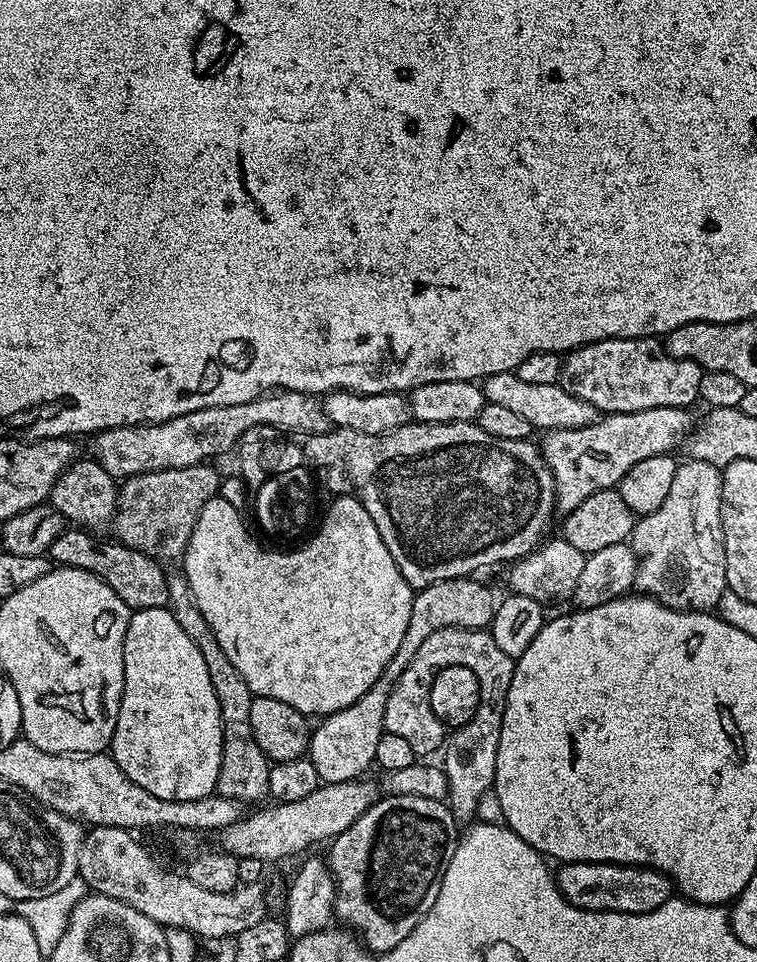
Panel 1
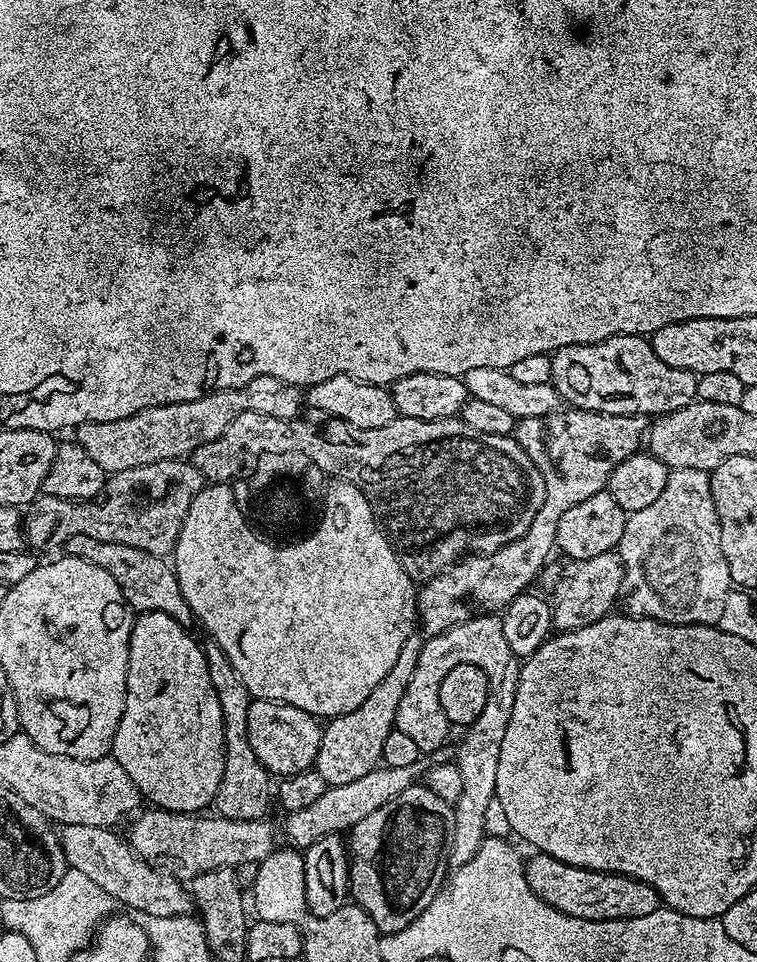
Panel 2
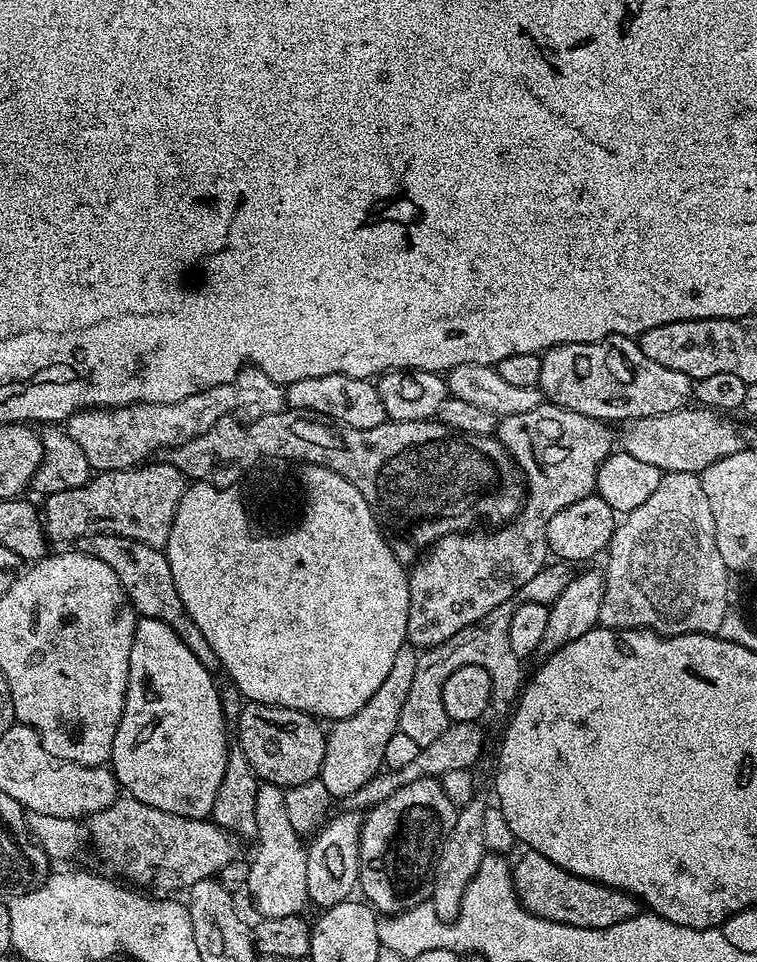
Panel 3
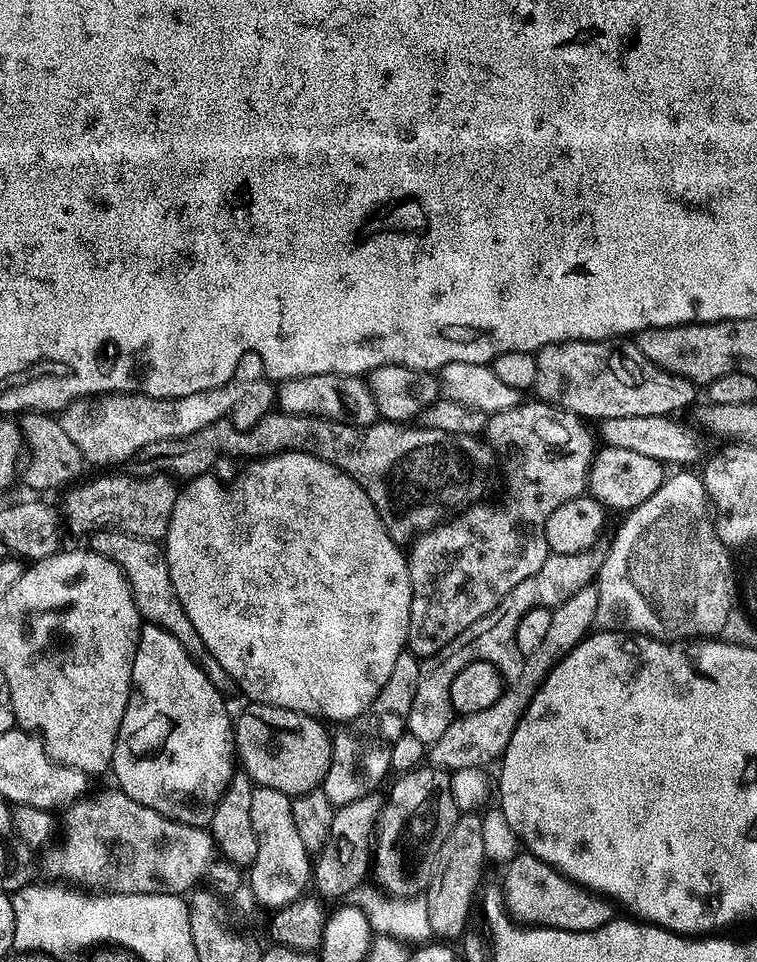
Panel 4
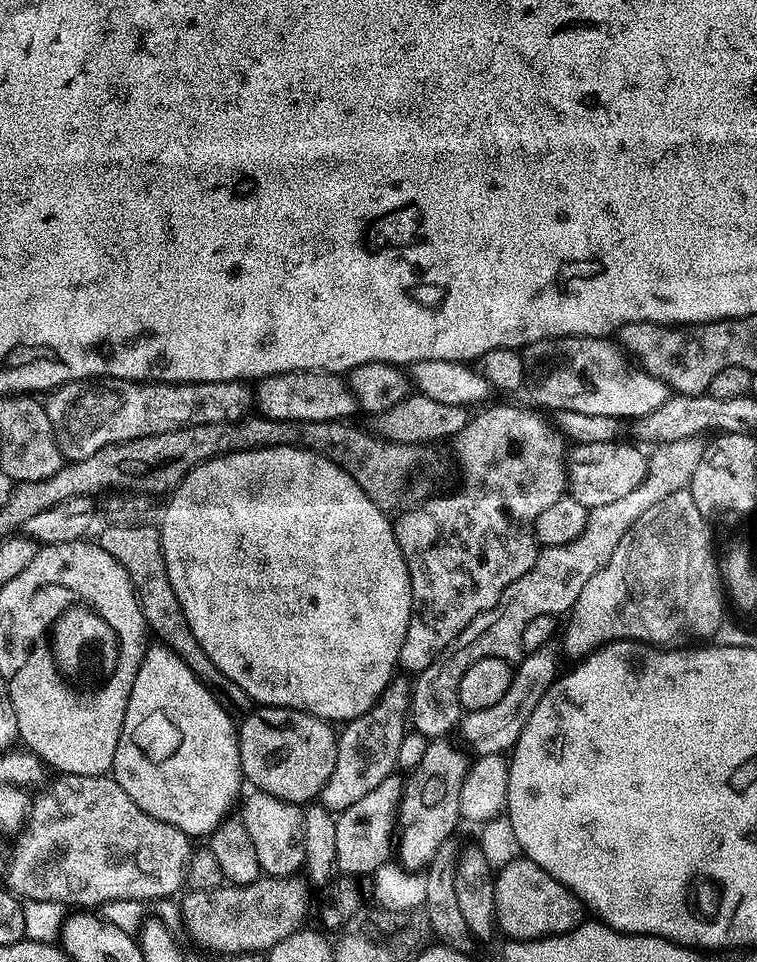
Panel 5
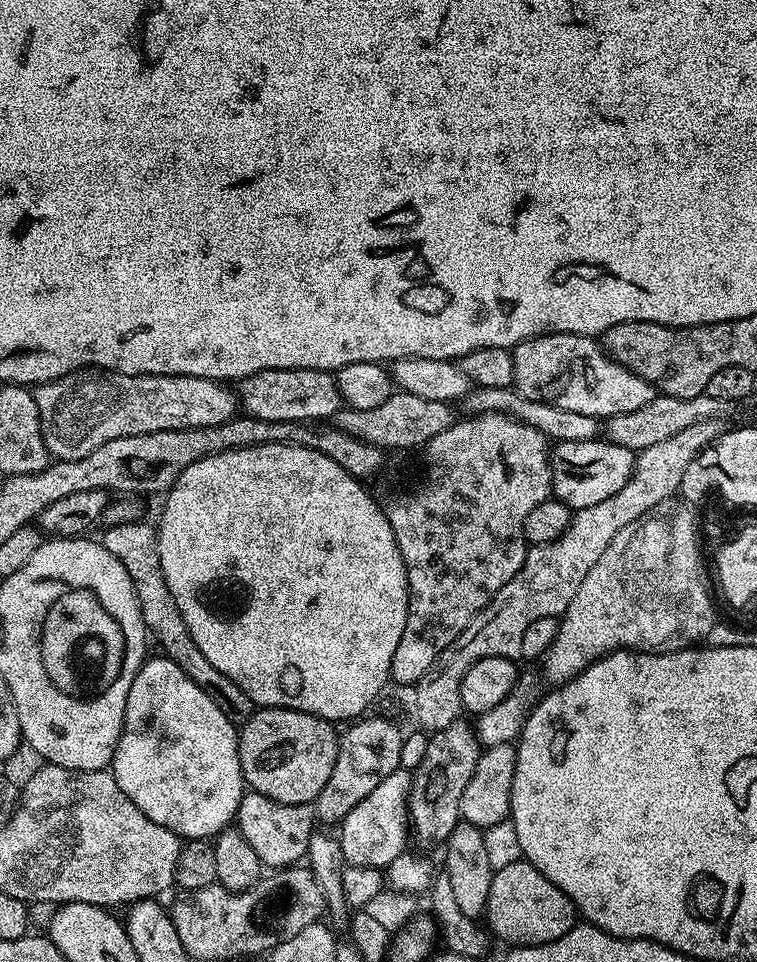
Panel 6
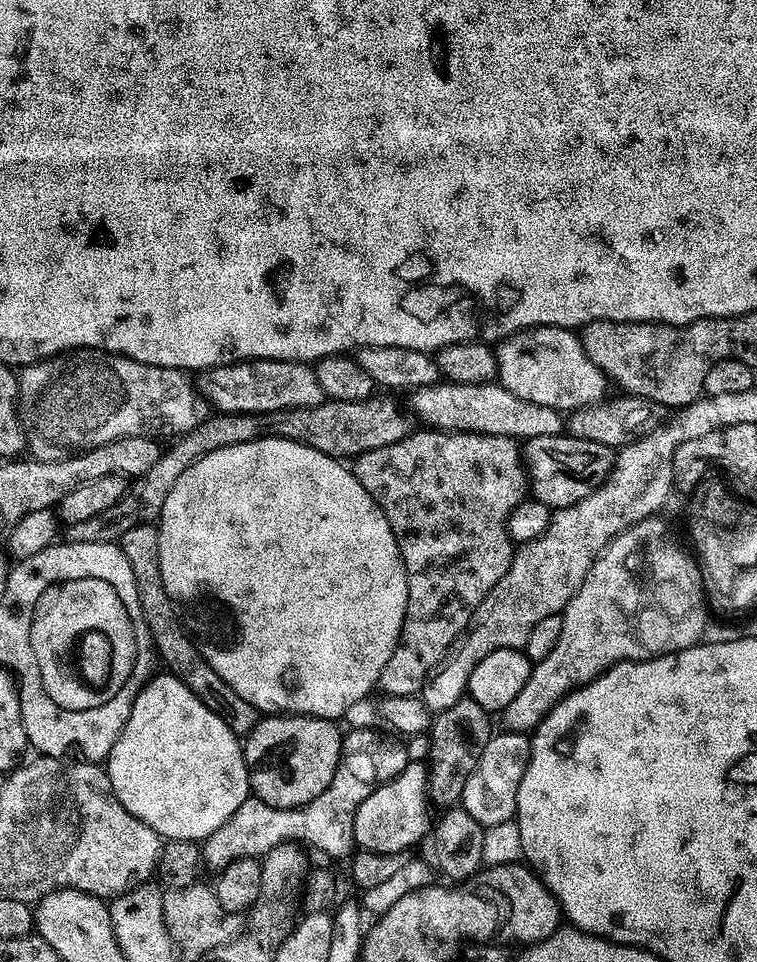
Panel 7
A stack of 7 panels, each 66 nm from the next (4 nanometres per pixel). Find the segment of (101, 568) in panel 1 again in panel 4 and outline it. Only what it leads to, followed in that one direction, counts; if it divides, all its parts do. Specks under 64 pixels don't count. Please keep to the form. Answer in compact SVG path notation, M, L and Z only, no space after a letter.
M101 528L100 531L91 533L91 540L91 551L99 552L100 555L113 560L127 578L128 585L132 587L132 597L140 612L141 621L158 626L166 630L166 634L178 638L180 645L192 655L192 661L204 671L206 678L210 678L210 682L221 694L235 693L236 683L230 678L230 674L226 674L226 670L222 670L222 666L218 666L218 658L214 658L210 650L206 650L202 638L198 638L198 630L194 630L190 618L186 618L186 610L182 610L182 602L178 602L178 594L174 594L163 547L157 541L131 536L125 532L118 532L114 528Z

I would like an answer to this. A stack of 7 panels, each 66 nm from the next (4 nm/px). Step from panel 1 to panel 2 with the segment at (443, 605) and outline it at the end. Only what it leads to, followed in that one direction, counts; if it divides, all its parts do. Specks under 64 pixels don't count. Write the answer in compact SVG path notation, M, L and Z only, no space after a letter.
M419 635L409 636L398 653L398 659L382 682L374 686L362 706L344 715L333 717L321 731L318 758L314 770L321 774L329 787L356 782L381 761L382 744L386 735L395 727L398 704L405 693L406 682L410 680L417 665L422 640Z

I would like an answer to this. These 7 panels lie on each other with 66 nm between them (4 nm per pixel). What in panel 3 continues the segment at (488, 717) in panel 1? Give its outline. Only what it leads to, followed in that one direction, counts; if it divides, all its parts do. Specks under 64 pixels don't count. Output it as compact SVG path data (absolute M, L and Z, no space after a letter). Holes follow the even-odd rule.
M511 603L498 606L490 614L486 614L486 618L454 634L454 638L442 642L437 648L430 648L419 653L417 670L414 671L414 682L411 683L410 694L406 695L405 705L402 706L399 731L406 733L414 742L418 742L420 749L430 746L430 742L434 742L438 734L448 729L450 721L446 714L442 692L446 686L446 678L450 678L454 670L462 670L462 666L480 665L490 674L492 704L495 707L506 705L509 707L516 702L522 690L522 683L520 684L522 657L514 654L508 637L512 610ZM474 798L457 811L454 826L443 840L436 866L433 868L430 901L437 918L444 923L452 923L459 916L465 888L472 881L488 852L484 840L484 814L488 804L486 800L480 799Z

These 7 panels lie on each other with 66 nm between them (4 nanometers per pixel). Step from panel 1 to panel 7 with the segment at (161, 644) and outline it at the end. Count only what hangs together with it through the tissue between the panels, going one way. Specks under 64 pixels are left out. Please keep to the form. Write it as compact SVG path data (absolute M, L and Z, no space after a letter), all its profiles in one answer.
M153 675L136 695L130 718L106 761L112 793L134 818L150 826L165 841L203 842L218 830L250 795L248 767L244 761L241 737L235 736L177 676Z

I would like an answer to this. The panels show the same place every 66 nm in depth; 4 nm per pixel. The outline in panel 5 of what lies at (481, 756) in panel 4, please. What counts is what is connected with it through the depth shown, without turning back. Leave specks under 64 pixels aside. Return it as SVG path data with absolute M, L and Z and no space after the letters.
M549 642L537 652L527 653L515 665L506 694L502 694L502 698L498 698L494 706L486 706L486 710L474 710L461 719L458 733L460 732L461 738L468 743L469 750L476 752L477 757L499 756L516 745L530 714L534 714L534 706L538 706L542 694L546 694L548 687L558 679L556 667L559 666L561 657L558 655L557 645L556 648L554 645L555 643Z

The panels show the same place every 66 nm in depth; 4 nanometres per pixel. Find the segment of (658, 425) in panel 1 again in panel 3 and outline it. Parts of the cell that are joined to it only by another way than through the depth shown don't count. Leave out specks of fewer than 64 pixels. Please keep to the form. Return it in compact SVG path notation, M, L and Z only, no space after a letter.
M542 402L537 408L526 410L524 414L510 414L497 423L495 435L516 461L516 466L526 481L526 499L515 517L501 527L504 528L501 532L496 532L493 536L468 536L472 534L451 532L449 536L431 545L419 557L421 560L410 568L408 640L417 649L437 648L442 642L454 638L454 634L486 618L486 614L490 614L498 606L509 603L513 599L511 596L515 597L520 588L526 586L526 582L530 582L530 578L534 578L534 574L545 567L550 556L546 526L550 518L558 514L558 510L593 495L598 470L604 459L614 451L614 432L608 428L611 427L605 421L583 416L551 402Z

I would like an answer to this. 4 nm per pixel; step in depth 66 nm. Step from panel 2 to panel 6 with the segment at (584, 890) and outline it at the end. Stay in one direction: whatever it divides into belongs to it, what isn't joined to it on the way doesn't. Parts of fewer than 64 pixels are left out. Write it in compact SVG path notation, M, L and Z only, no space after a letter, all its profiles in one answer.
M521 858L512 865L493 871L486 909L486 921L492 932L508 946L549 944L566 934L578 923L578 909L550 878L546 878L533 864Z

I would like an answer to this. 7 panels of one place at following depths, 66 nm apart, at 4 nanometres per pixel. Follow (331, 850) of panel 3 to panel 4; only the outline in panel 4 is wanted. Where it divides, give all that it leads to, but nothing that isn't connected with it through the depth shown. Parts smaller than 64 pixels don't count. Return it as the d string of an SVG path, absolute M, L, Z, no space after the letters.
M375 792L355 799L352 803L339 805L331 820L331 836L317 855L313 869L314 884L330 898L347 897L350 890L367 879L372 866L372 845L375 828L383 808L383 795Z

